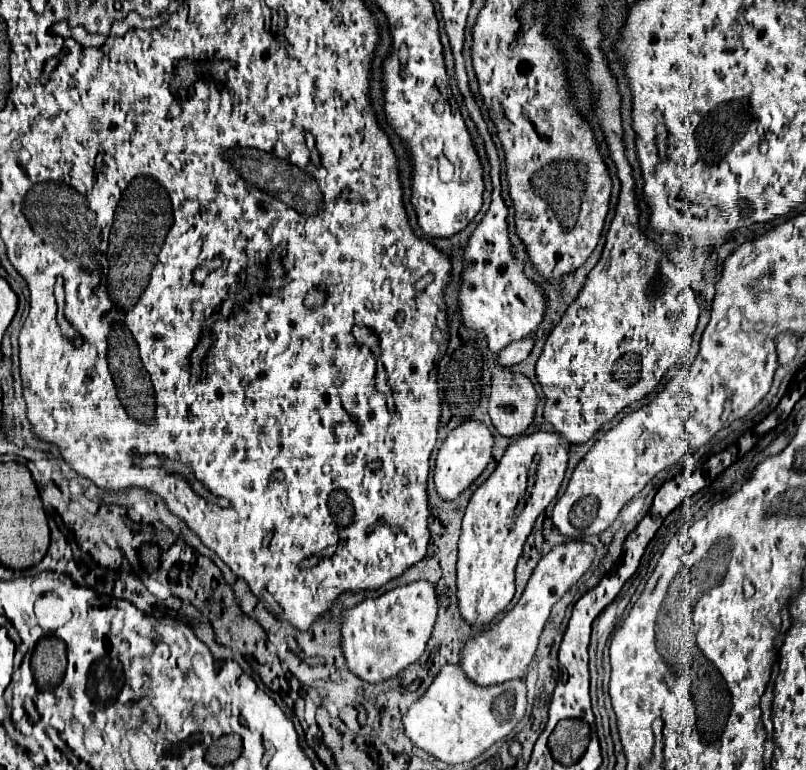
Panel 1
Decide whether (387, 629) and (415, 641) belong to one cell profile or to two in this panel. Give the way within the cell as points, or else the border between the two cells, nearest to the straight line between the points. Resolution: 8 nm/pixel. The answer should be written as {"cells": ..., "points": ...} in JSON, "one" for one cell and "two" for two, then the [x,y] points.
{"cells":"one","points":[[402,638]]}

